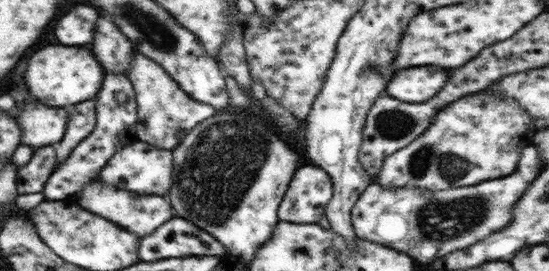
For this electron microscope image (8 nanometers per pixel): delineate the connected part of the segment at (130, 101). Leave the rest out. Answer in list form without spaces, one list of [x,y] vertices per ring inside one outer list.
[[[106,74],[102,90],[96,98],[96,124],[94,130],[84,140],[80,141],[70,155],[57,166],[54,173],[48,178],[44,187],[45,200],[71,200],[88,183],[99,177],[102,168],[114,153],[124,145],[138,141],[136,132],[137,96],[132,82],[125,74]]]

